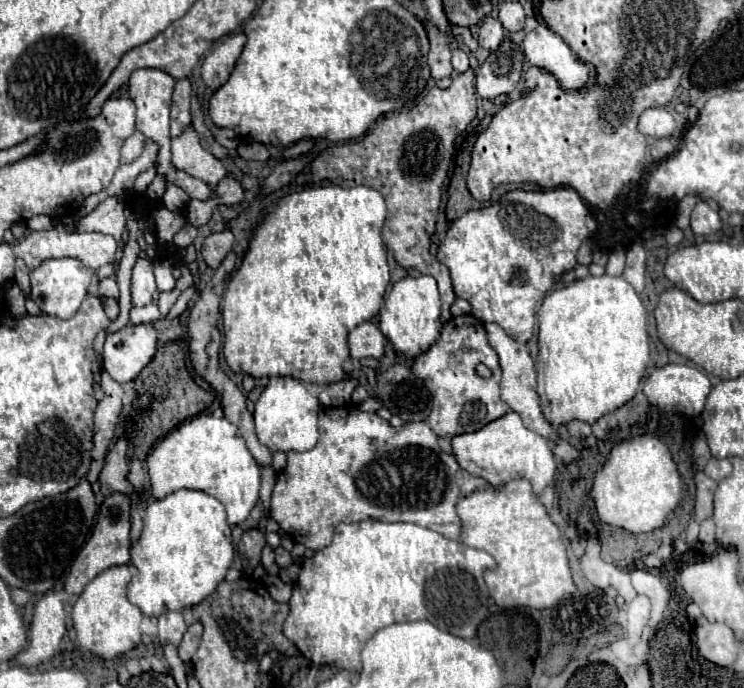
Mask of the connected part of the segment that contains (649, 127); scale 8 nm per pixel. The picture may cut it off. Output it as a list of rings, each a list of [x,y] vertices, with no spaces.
[[[664,107],[646,109],[638,121],[638,129],[640,129],[640,133],[644,133],[646,137],[652,137],[652,139],[670,137],[676,129],[676,121],[674,121],[674,115]]]

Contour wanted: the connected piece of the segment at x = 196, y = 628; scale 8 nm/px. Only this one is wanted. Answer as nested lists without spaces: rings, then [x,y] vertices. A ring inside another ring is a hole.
[[[194,623],[188,627],[188,631],[184,633],[184,639],[178,647],[178,655],[184,663],[188,663],[192,659],[192,653],[196,653],[198,645],[200,645],[200,637],[202,637],[202,625]]]

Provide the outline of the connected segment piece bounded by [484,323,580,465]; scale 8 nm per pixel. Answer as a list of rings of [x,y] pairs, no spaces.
[[[486,323],[484,327],[486,327],[488,343],[492,345],[492,349],[494,349],[494,351],[498,353],[498,357],[500,357],[500,367],[502,367],[500,391],[502,391],[502,399],[508,403],[508,407],[510,407],[512,411],[516,411],[516,413],[522,417],[524,425],[526,425],[530,431],[534,431],[534,433],[542,435],[544,439],[550,439],[550,441],[556,443],[554,455],[556,455],[564,465],[570,465],[572,461],[580,459],[580,449],[570,447],[570,443],[562,441],[562,439],[558,437],[556,429],[554,429],[554,427],[544,419],[544,415],[542,415],[540,401],[538,401],[538,393],[536,393],[536,371],[534,371],[534,361],[532,361],[528,349],[526,349],[526,343],[518,343],[518,341],[514,341],[512,337],[508,337],[500,325]]]

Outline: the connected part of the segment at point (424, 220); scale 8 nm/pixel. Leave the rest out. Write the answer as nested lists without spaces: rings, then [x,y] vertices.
[[[474,69],[460,73],[448,89],[432,87],[426,97],[414,105],[410,111],[400,111],[386,115],[376,127],[360,141],[342,143],[326,147],[322,153],[314,157],[310,163],[310,173],[300,173],[294,179],[294,185],[320,183],[330,181],[340,187],[354,185],[370,185],[378,189],[388,205],[388,215],[382,227],[382,239],[388,245],[388,239],[404,239],[390,241],[390,251],[394,251],[394,259],[406,267],[418,269],[424,275],[432,275],[438,281],[440,297],[442,297],[442,321],[448,321],[450,305],[456,299],[450,283],[448,269],[430,255],[430,238],[436,227],[438,207],[442,197],[442,183],[448,177],[448,169],[454,157],[455,141],[458,133],[470,125],[476,117],[476,89],[474,89]]]

